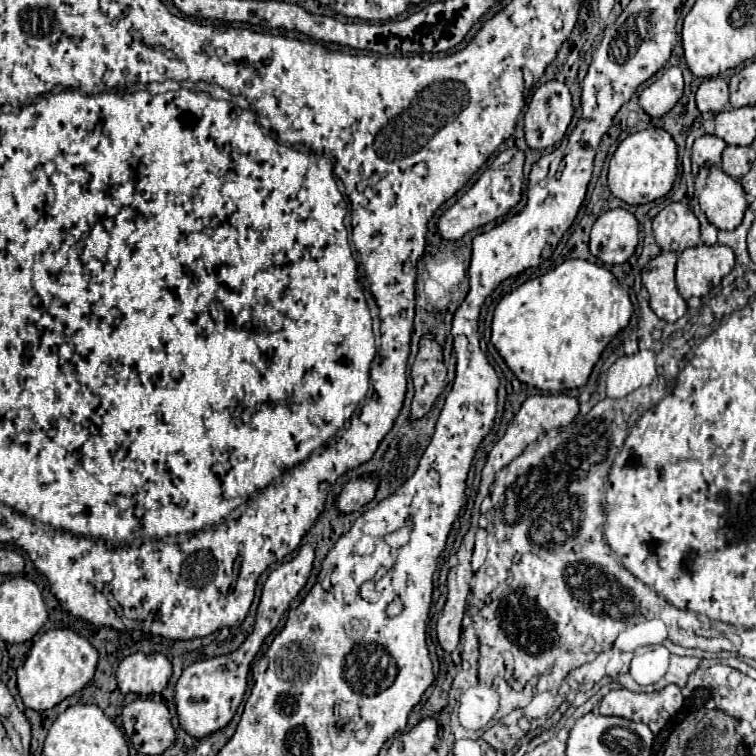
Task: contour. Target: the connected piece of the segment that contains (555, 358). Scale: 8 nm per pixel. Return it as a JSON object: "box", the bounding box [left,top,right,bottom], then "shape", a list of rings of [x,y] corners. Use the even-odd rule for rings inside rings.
{"box":[491,259,631,393],"shape":[[[569,259],[499,301],[491,341],[521,383],[559,393],[589,381],[603,349],[629,325],[631,315],[629,293],[611,271],[583,259]]]}

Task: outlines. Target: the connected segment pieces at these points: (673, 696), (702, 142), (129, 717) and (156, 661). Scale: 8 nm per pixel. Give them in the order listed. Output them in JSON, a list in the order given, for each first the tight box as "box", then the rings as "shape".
[{"box":[601,685,683,733],"shape":[[[667,685],[653,693],[633,693],[629,689],[609,691],[601,703],[601,715],[617,715],[631,721],[643,721],[653,733],[659,733],[665,723],[681,709],[683,695],[677,685]]]},{"box":[691,135,725,167],"shape":[[[703,135],[695,139],[691,147],[691,161],[697,163],[699,167],[713,167],[721,163],[721,155],[725,149],[725,141],[715,137],[715,135]]]},{"box":[121,699,175,755],"shape":[[[137,699],[123,707],[121,717],[127,737],[143,755],[161,755],[175,741],[171,713],[163,703]]]},{"box":[117,653,171,695],"shape":[[[133,653],[125,657],[117,667],[117,685],[123,695],[155,695],[167,687],[171,677],[171,661],[161,655]]]}]

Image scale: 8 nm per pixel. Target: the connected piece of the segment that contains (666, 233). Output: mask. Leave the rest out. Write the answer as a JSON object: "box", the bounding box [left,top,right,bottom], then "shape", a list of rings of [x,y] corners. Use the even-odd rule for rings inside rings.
{"box":[653,203,701,253],"shape":[[[669,203],[653,219],[653,235],[663,251],[683,253],[687,247],[701,245],[699,221],[691,207],[683,203]]]}

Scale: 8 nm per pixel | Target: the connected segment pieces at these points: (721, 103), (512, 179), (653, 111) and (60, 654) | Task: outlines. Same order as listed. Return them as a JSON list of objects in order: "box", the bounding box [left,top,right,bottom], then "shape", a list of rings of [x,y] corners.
[{"box":[695,77,729,113],"shape":[[[721,77],[705,79],[699,85],[695,99],[697,99],[697,109],[701,113],[721,113],[729,103],[729,85]]]},{"box":[437,149,525,239],"shape":[[[507,149],[499,153],[489,169],[477,179],[477,183],[437,221],[439,233],[445,239],[461,239],[467,231],[487,225],[491,221],[503,219],[513,205],[521,199],[521,183],[523,183],[523,161],[525,155],[519,149]]]},{"box":[639,67,683,117],"shape":[[[679,67],[667,69],[655,83],[639,93],[639,107],[651,117],[663,117],[683,95],[683,75]]]},{"box":[17,629,97,711],"shape":[[[51,629],[39,637],[27,653],[25,663],[17,669],[17,689],[25,707],[35,711],[47,711],[59,705],[63,699],[81,691],[95,673],[97,651],[93,645],[71,629]]]}]

